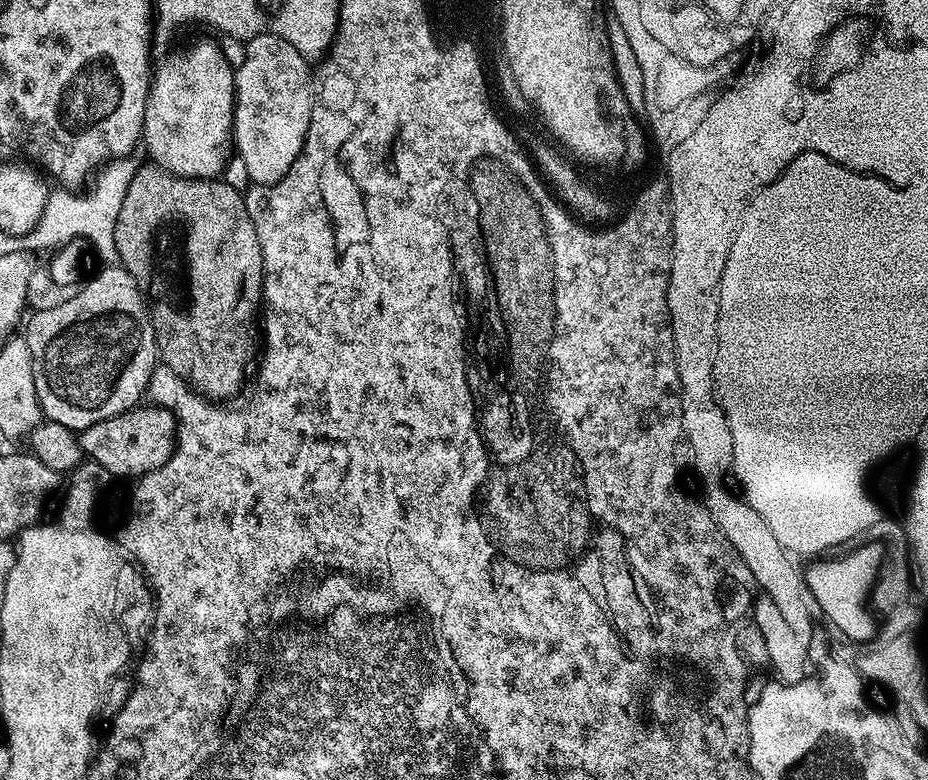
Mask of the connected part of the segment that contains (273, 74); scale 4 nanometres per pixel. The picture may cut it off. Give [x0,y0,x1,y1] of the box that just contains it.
[232,30,314,184]

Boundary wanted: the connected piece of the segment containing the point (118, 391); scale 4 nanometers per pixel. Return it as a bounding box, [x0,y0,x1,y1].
[26,266,158,430]

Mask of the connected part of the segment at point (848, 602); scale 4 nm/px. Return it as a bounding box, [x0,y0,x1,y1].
[804,542,885,640]

